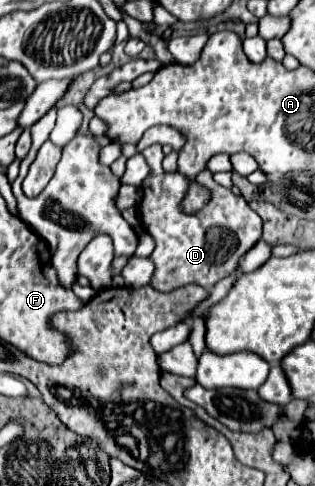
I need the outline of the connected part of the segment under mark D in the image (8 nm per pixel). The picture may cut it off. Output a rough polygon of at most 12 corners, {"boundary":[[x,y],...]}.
{"boundary":[[159,143],[141,153],[143,225],[157,291],[209,291],[261,239],[261,219],[207,169],[197,213],[189,179],[163,171]]}

